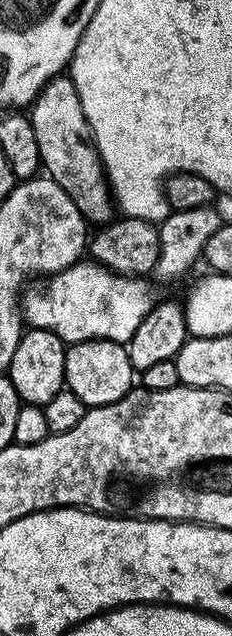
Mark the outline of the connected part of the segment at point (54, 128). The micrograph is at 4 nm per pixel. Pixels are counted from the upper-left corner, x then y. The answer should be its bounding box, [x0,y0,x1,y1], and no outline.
[28,74,115,225]

